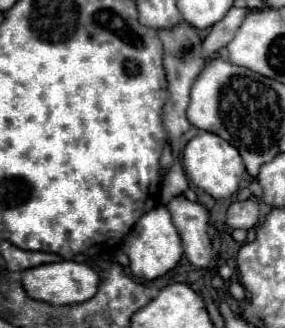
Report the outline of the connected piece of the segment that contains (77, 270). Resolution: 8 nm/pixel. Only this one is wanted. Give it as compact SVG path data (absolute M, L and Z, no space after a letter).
M75 260L57 261L57 263L47 263L41 267L31 267L29 271L23 271L23 287L29 297L51 303L51 305L75 305L75 303L85 303L89 301L99 287L99 275L87 263Z

